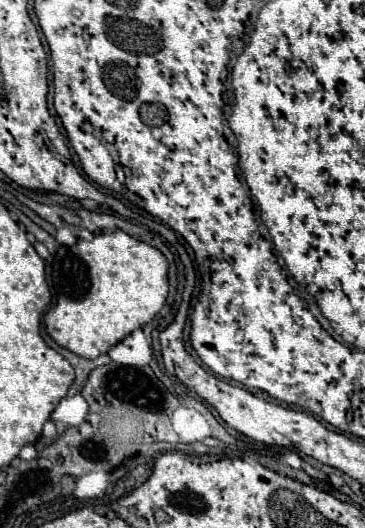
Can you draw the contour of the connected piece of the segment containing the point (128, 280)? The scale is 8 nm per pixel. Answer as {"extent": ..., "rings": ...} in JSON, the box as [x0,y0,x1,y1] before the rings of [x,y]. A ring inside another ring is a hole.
{"extent":[44,230,168,358],"rings":[[[122,230],[96,234],[94,240],[78,240],[74,246],[60,246],[52,264],[52,290],[54,304],[44,314],[46,332],[70,352],[82,358],[98,358],[114,344],[124,340],[132,330],[152,322],[162,310],[168,296],[168,260],[166,256]]]}

